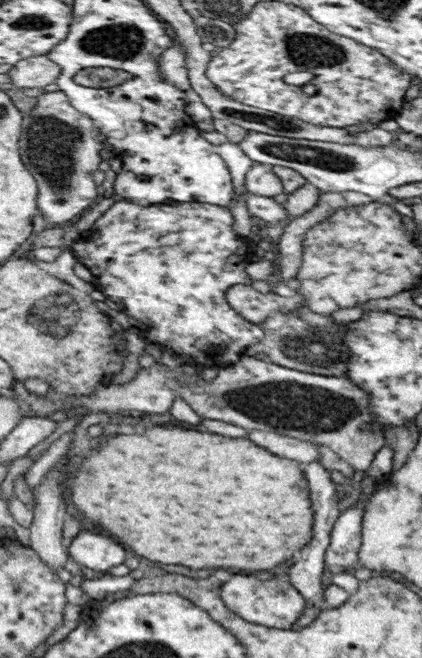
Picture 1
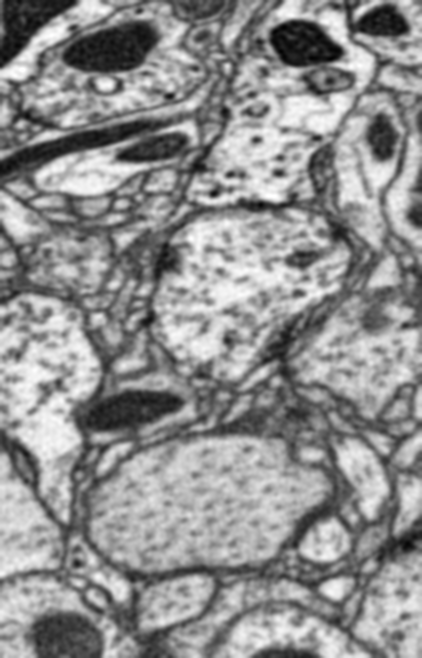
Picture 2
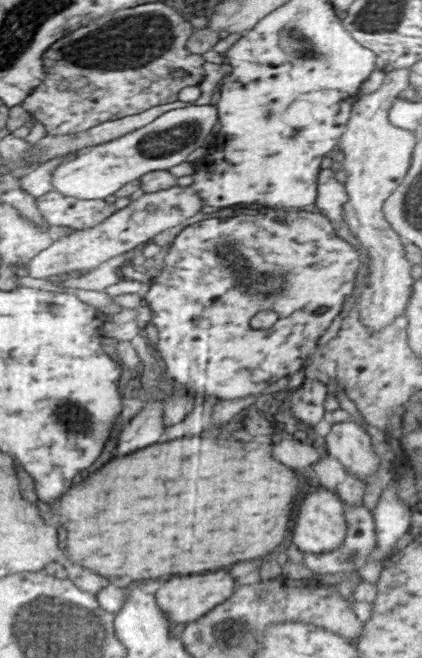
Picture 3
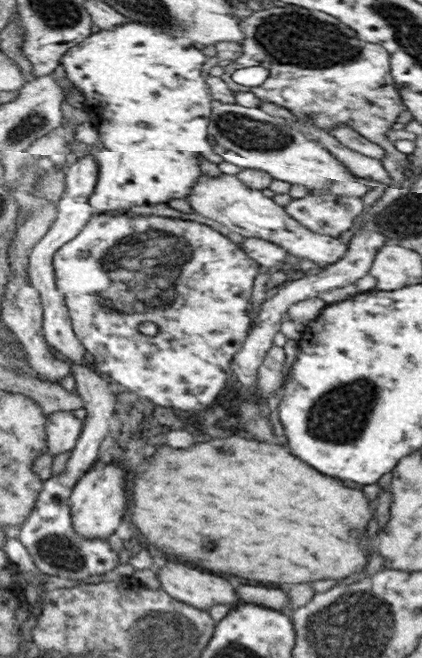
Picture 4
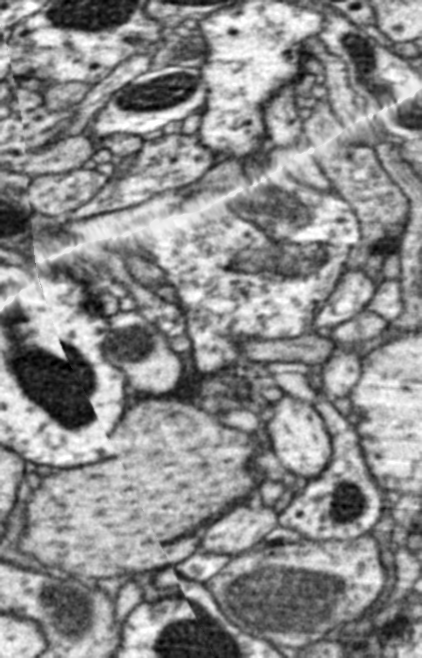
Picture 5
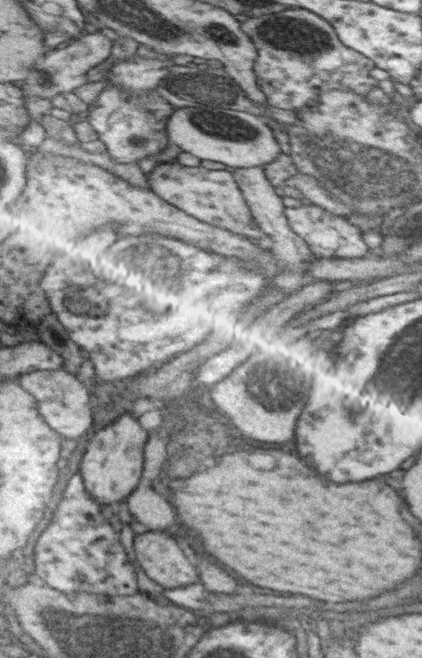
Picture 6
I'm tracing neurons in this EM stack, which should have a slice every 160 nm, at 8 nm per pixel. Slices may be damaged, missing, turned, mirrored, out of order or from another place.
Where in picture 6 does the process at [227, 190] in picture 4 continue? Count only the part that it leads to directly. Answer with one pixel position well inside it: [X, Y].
[211, 196]

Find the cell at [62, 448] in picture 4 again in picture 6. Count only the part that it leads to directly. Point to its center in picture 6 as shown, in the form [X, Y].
[64, 405]

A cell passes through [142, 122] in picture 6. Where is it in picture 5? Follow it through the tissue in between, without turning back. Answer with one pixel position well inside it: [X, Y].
[283, 123]

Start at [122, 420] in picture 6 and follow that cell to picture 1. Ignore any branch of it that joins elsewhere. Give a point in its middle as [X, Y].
[88, 549]

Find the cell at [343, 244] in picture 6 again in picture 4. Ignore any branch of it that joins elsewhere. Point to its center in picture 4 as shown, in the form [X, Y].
[330, 215]

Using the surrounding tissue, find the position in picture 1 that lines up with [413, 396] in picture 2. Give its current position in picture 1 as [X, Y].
[8, 396]

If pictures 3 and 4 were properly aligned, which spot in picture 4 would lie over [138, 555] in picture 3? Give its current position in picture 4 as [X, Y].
[271, 553]

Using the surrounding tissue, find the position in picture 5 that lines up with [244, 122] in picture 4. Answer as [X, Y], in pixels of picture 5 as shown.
[155, 86]

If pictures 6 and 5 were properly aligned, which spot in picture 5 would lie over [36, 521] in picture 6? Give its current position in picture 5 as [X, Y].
[376, 473]

